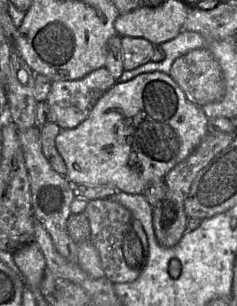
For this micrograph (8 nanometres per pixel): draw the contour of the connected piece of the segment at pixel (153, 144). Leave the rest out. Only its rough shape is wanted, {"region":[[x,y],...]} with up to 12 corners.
{"region":[[169,74],[116,82],[56,149],[72,185],[143,194],[208,134]]}

